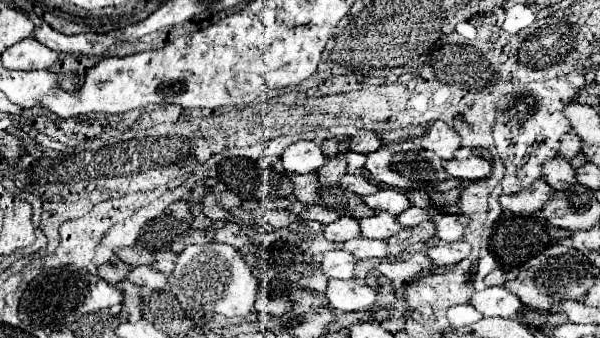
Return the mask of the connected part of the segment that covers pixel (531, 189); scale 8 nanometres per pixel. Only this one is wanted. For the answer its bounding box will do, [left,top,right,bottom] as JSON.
[499,179,553,215]

